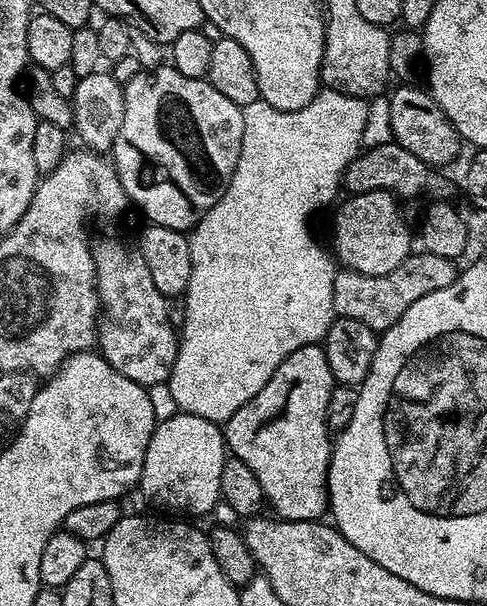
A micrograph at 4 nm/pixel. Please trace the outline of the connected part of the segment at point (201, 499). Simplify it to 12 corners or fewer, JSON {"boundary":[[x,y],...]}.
{"boundary":[[204,414],[155,425],[138,483],[150,499],[206,515],[228,449]]}

